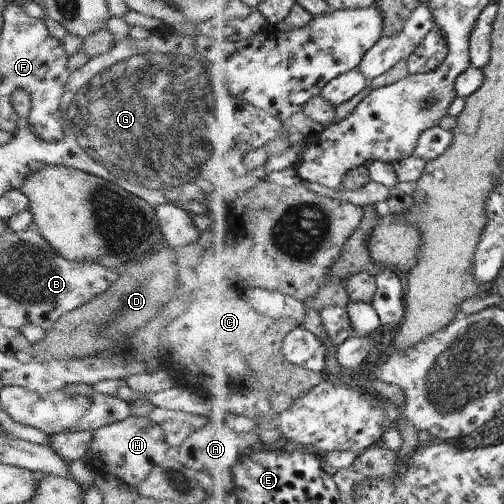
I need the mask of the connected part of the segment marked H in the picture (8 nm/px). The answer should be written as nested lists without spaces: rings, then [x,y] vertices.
[[[129,415],[124,420],[101,426],[92,434],[94,438],[80,460],[88,464],[96,474],[112,474],[128,488],[136,488],[148,478],[154,466],[168,459],[166,451],[170,446],[165,439],[165,430],[156,422],[152,422],[149,416]]]

